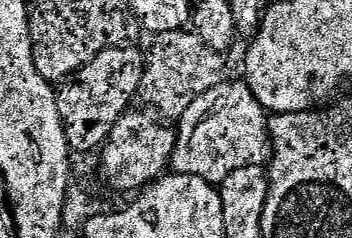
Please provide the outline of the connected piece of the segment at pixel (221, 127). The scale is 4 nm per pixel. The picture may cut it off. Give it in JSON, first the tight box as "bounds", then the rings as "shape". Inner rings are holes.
{"bounds":[177,80,272,166],"shape":[[[231,80],[212,88],[212,92],[204,92],[184,112],[184,116],[177,123],[177,132],[188,132],[196,124],[204,122],[204,116],[208,116],[208,142],[218,144],[218,152],[212,152],[208,146],[208,162],[246,162],[250,166],[266,166],[272,158],[272,143],[270,140],[270,118],[268,111],[262,107],[258,110],[258,126],[254,126],[254,110],[238,110],[238,114],[226,114],[226,110],[218,110],[214,102],[238,102],[238,106],[246,106],[246,102],[256,101],[256,96],[251,92],[249,85],[245,81]]]}

